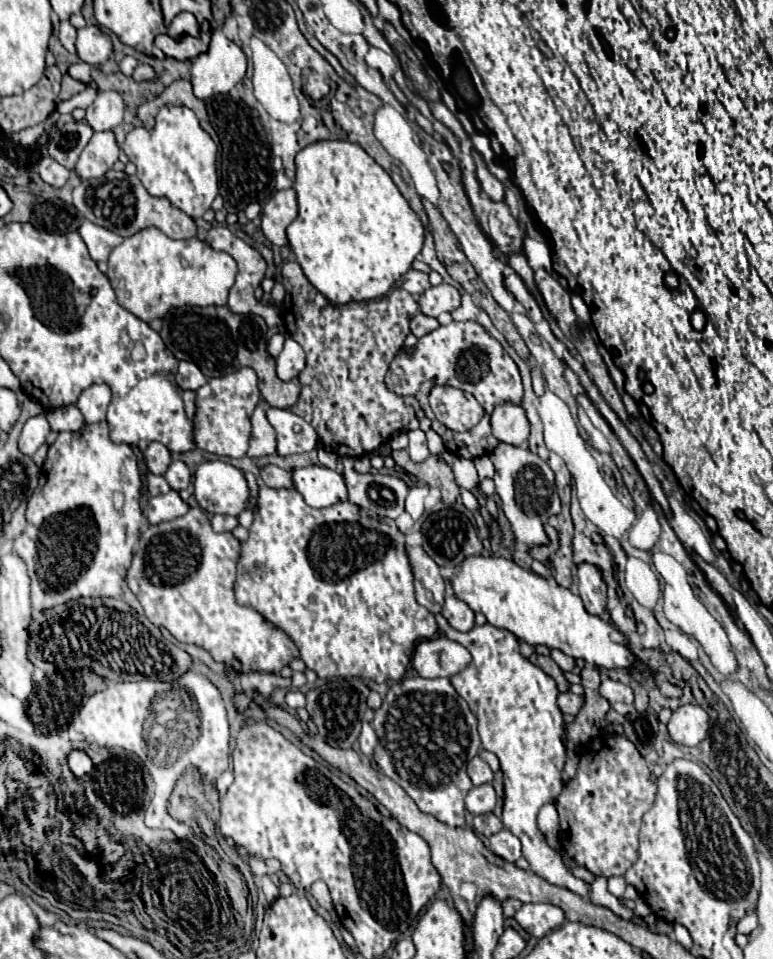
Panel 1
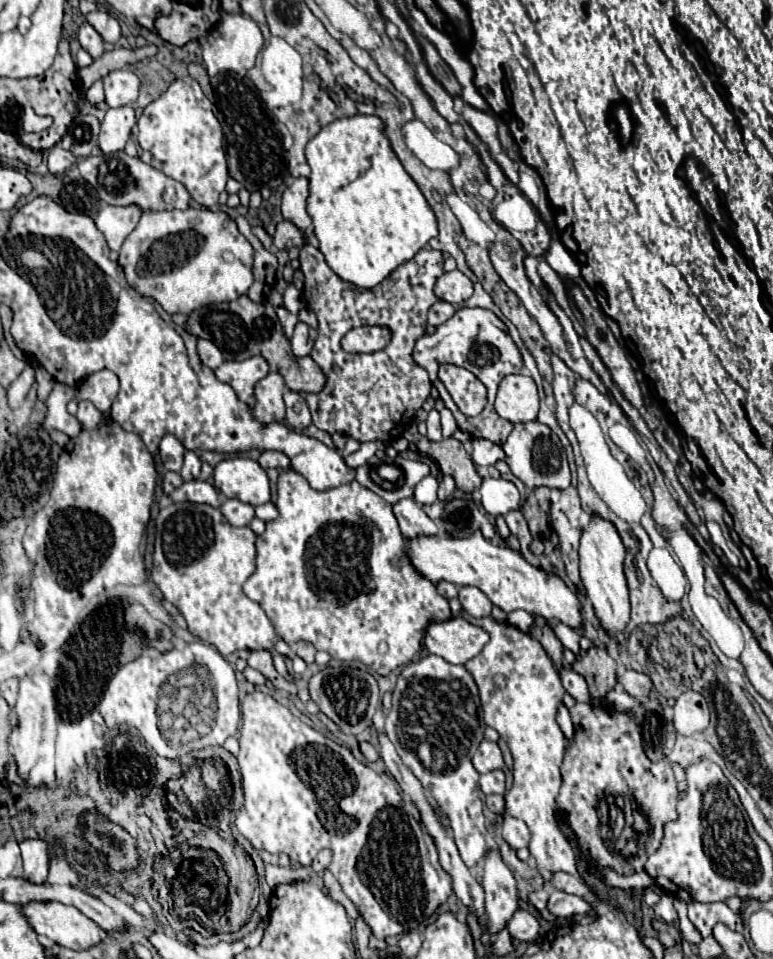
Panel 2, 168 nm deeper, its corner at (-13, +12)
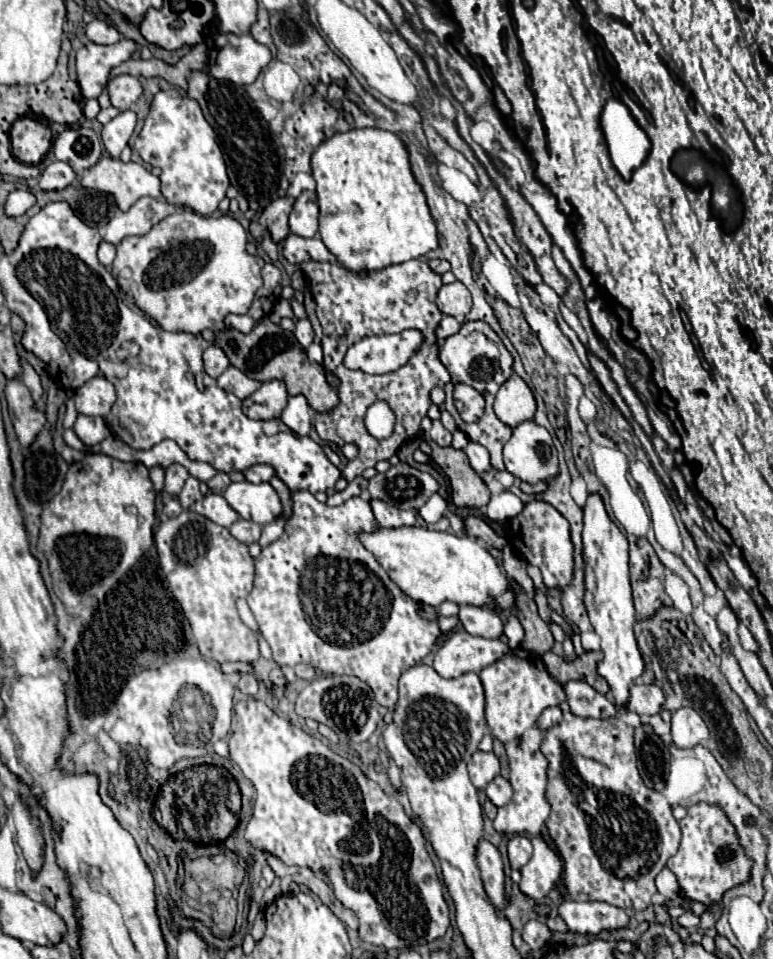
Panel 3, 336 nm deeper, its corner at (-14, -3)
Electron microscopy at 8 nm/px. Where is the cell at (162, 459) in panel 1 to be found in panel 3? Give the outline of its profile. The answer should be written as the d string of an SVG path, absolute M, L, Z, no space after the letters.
M170 464L166 468L166 484L164 484L164 490L170 494L170 496L176 496L180 490L182 490L182 484L186 482L190 474L186 472L184 466L180 464Z

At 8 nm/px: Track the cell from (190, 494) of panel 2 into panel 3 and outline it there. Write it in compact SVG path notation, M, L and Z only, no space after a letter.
M206 494L202 500L194 502L190 506L190 510L198 512L198 514L206 516L208 520L212 520L220 526L226 526L226 528L238 520L238 514L226 504L224 496L220 496L220 494Z

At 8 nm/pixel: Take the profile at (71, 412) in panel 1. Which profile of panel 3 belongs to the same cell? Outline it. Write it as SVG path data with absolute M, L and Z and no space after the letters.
M78 416L76 424L74 424L74 432L78 434L78 438L84 444L100 444L106 436L108 436L108 426L104 422L104 418L100 416Z

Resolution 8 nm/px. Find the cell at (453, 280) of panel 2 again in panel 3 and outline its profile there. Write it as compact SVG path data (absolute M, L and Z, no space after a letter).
M454 282L438 290L436 306L448 316L466 316L472 308L472 296L462 282Z

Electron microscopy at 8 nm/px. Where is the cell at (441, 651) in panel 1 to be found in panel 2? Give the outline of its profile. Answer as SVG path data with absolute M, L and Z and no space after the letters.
M463 617L431 623L425 635L425 647L429 649L429 653L439 655L449 663L467 663L481 653L487 641L487 631Z

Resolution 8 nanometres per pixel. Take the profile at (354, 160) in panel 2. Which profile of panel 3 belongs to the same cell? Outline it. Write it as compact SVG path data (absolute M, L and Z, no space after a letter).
M380 128L334 134L314 150L312 176L318 182L318 234L346 270L364 276L438 248L426 196L410 172L406 146L396 134Z

